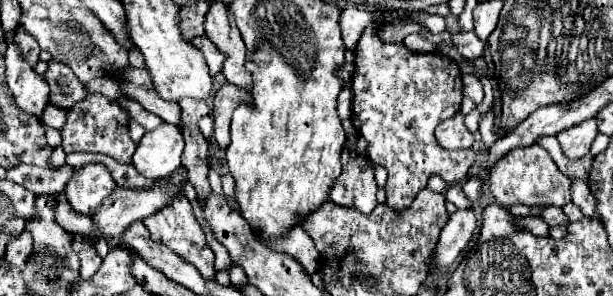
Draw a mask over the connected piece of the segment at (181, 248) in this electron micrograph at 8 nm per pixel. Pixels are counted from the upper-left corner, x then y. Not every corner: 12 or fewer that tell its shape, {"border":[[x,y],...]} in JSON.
{"border":[[186,197],[146,217],[150,235],[214,279],[214,253]]}

